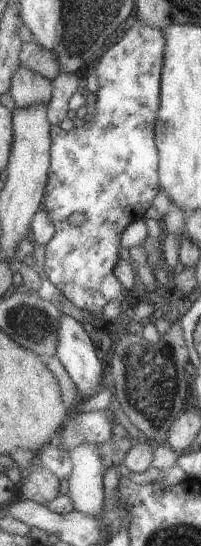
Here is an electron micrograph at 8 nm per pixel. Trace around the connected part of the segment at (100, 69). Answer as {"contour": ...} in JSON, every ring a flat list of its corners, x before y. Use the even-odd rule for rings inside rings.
{"contour":[[135,21,121,41,101,53,94,62,92,71,98,76,99,90,95,93,97,100,93,122,85,123,81,128,74,127,70,131,64,131,59,125,52,125,50,130,50,168,43,211,49,214,55,226,55,234,46,244,43,268,47,278,66,300,83,311,90,311,91,316,96,318,111,300,123,302,127,298,129,291,121,286,114,273,115,266,120,261,123,230,134,220,143,218,155,196,163,192,159,184,159,152,153,132,160,105,163,50,163,29],[73,212,83,212,85,222,71,226,69,216]]}

